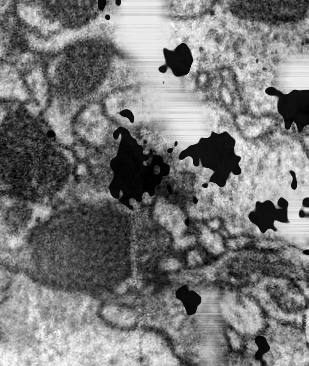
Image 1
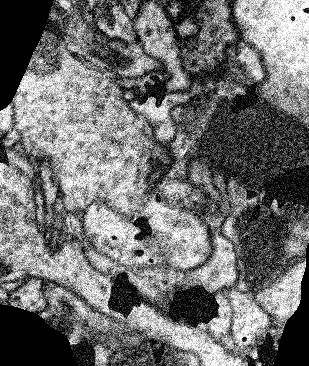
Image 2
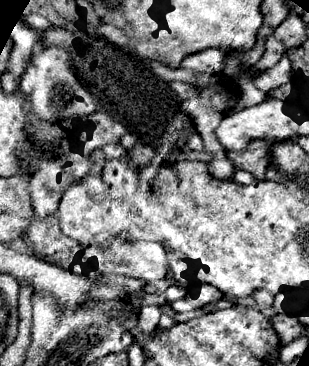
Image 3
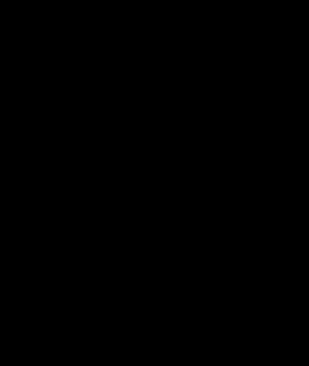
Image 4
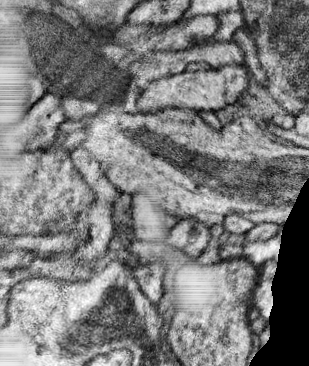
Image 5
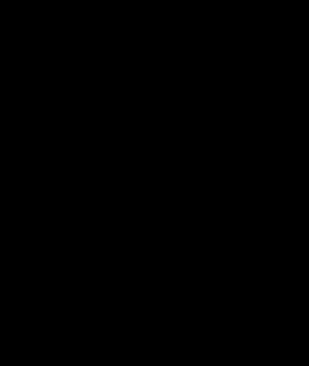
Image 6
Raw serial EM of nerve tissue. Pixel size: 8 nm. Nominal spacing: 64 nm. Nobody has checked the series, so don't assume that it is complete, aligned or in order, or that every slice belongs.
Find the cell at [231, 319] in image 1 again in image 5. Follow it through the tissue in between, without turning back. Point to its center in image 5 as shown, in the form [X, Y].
[208, 90]

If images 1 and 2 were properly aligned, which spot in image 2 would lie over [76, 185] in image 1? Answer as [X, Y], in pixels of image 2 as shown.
[231, 203]

